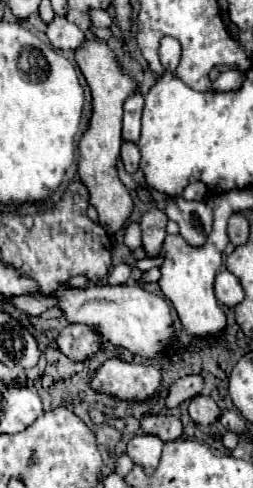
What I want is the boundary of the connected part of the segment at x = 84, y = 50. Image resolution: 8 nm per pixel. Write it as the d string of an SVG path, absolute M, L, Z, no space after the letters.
M85 38L85 42L75 52L75 60L93 94L93 116L89 122L89 130L83 134L79 142L79 154L81 154L79 176L81 182L89 188L91 206L99 214L99 224L109 234L115 234L123 228L123 224L133 212L133 198L117 176L117 156L121 146L123 102L135 92L135 82L131 76L125 76L121 72L111 48L103 40Z

